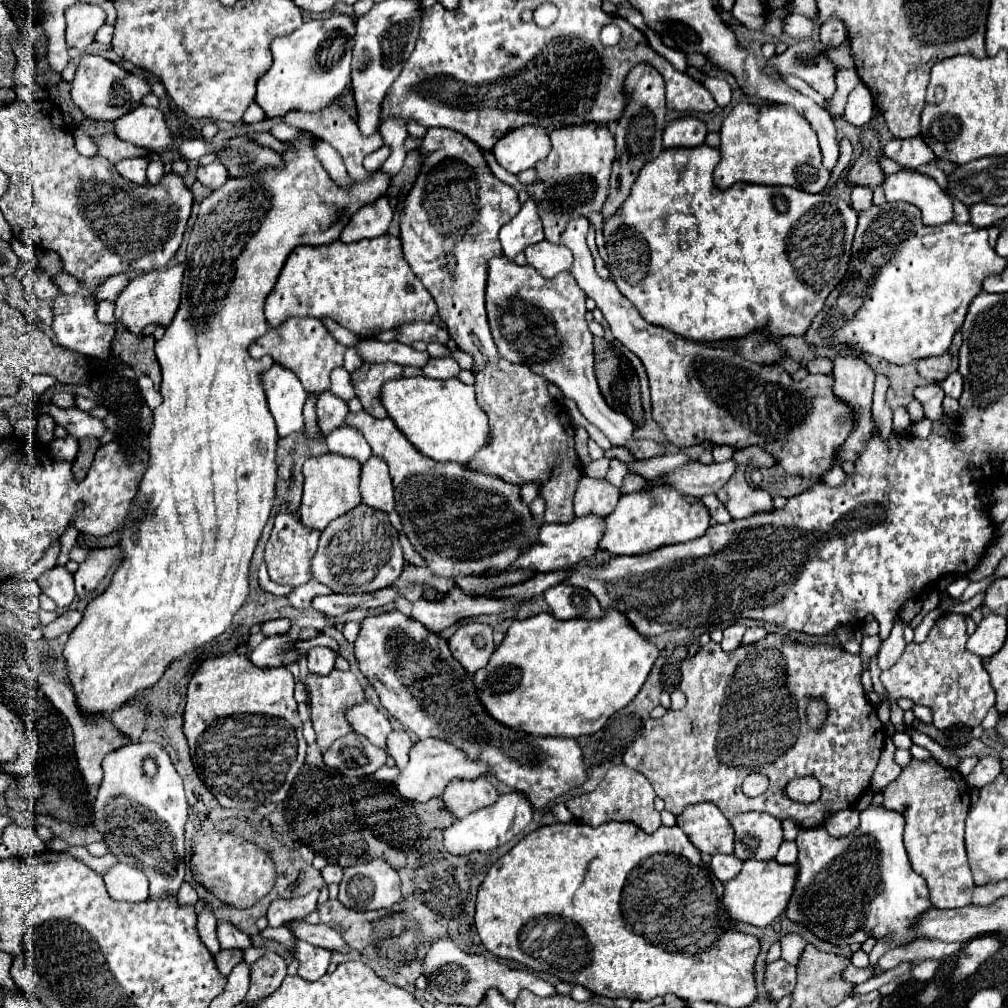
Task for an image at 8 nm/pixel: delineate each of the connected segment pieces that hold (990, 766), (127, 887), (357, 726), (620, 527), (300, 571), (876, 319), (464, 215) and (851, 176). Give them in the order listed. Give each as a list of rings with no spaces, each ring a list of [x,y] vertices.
[[[984,757],[976,765],[976,769],[966,777],[966,783],[970,787],[984,787],[986,783],[992,783],[996,775],[1002,771],[1002,761],[998,757]]]
[[[118,863],[108,873],[104,873],[104,883],[108,895],[118,901],[146,901],[148,899],[148,879],[144,871]]]
[[[368,701],[356,703],[354,707],[350,707],[346,711],[346,721],[350,723],[350,727],[358,735],[364,735],[376,747],[384,747],[386,745],[386,735],[392,731],[388,717],[384,713],[380,713]]]
[[[658,487],[652,491],[636,491],[622,495],[614,513],[606,519],[606,529],[600,547],[610,555],[642,555],[674,543],[688,543],[698,539],[710,527],[710,513],[700,499],[686,499],[672,487]]]
[[[282,503],[280,511],[276,515],[276,523],[272,529],[270,538],[268,539],[268,549],[264,551],[264,560],[268,565],[268,575],[274,583],[286,583],[292,587],[304,585],[312,579],[312,571],[310,571],[310,559],[314,557],[316,549],[318,549],[318,541],[320,541],[322,531],[316,529],[308,529],[302,525],[298,515],[288,513],[288,505]]]
[[[886,203],[886,205],[872,205],[868,211],[862,211],[858,215],[858,229],[856,229],[856,237],[854,237],[854,245],[852,245],[852,259],[850,259],[850,269],[846,273],[846,279],[842,285],[838,285],[832,293],[830,299],[826,299],[822,311],[812,319],[812,325],[808,327],[808,331],[804,333],[804,339],[808,345],[814,347],[852,347],[858,353],[864,355],[876,355],[892,365],[908,365],[908,363],[916,363],[918,359],[926,359],[926,357],[934,357],[934,355],[942,355],[948,351],[954,333],[962,327],[966,311],[970,301],[982,293],[982,281],[986,279],[986,275],[998,273],[1006,267],[1006,259],[998,257],[996,251],[990,247],[988,243],[988,231],[974,227],[974,225],[960,225],[960,223],[946,223],[946,225],[936,225],[936,227],[928,227],[920,221],[920,211],[910,205],[910,203]]]
[[[428,131],[420,143],[422,165],[416,177],[412,191],[406,197],[404,211],[400,213],[400,239],[404,245],[404,257],[420,277],[422,285],[432,293],[440,319],[448,325],[450,337],[456,341],[458,349],[470,353],[474,357],[472,373],[476,377],[474,389],[478,405],[488,415],[490,425],[490,441],[486,447],[474,455],[466,467],[484,475],[494,475],[504,479],[506,483],[524,485],[536,483],[540,497],[546,501],[544,523],[570,523],[574,519],[574,493],[582,479],[580,457],[574,449],[574,427],[570,419],[564,417],[562,407],[550,395],[550,381],[544,375],[534,373],[526,365],[510,363],[510,371],[500,369],[500,353],[494,343],[494,337],[488,327],[486,309],[484,309],[484,291],[486,291],[486,263],[488,259],[502,255],[502,245],[498,239],[498,231],[506,225],[518,211],[520,201],[518,193],[498,181],[490,171],[482,151],[458,131]]]
[[[862,131],[860,141],[864,145],[864,153],[852,163],[844,181],[852,187],[876,189],[884,179],[884,173],[878,165],[878,157],[882,155],[880,145],[878,145],[878,137],[874,131]]]

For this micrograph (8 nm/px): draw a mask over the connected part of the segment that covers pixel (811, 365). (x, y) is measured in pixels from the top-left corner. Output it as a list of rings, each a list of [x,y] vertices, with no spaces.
[[[810,359],[810,361],[802,361],[800,363],[804,369],[808,369],[808,373],[830,373],[832,371],[832,361],[830,359]]]

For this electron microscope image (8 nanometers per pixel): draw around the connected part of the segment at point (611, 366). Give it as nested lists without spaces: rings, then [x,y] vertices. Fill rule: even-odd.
[[[604,337],[594,339],[596,375],[606,403],[620,413],[626,413],[636,427],[644,425],[644,409],[640,403],[638,375],[632,363]]]

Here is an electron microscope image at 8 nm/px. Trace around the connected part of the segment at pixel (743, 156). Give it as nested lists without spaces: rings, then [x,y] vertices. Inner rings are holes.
[[[738,103],[722,121],[722,161],[714,171],[714,185],[728,189],[734,183],[790,185],[808,193],[822,193],[830,181],[830,169],[822,165],[818,139],[810,123],[788,105]]]

